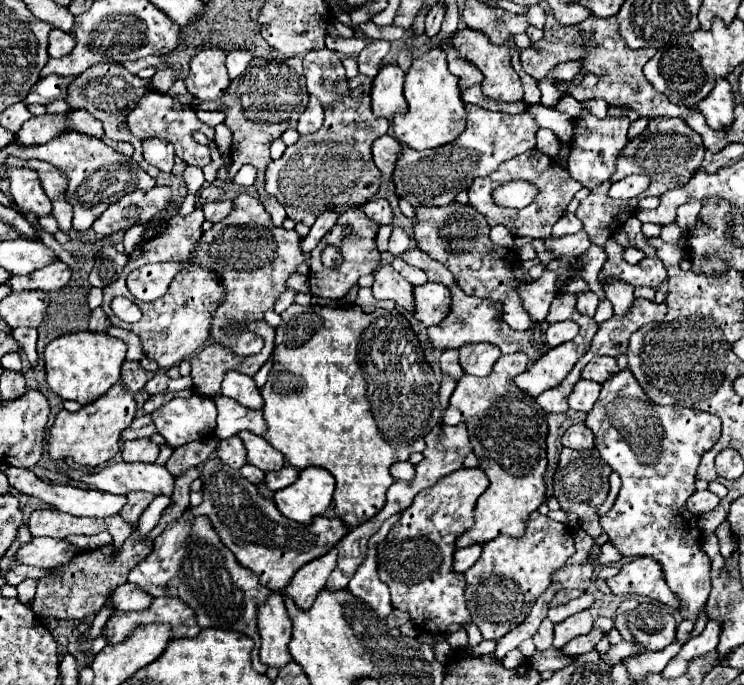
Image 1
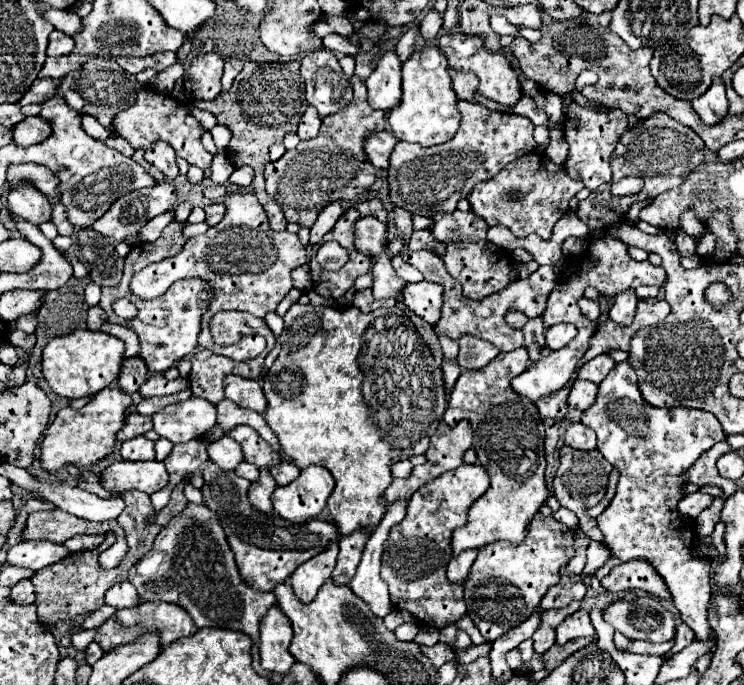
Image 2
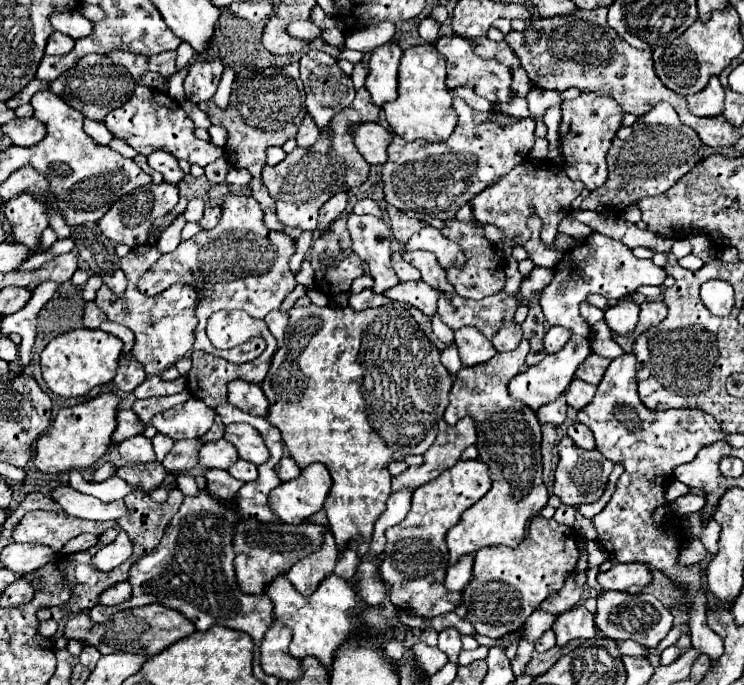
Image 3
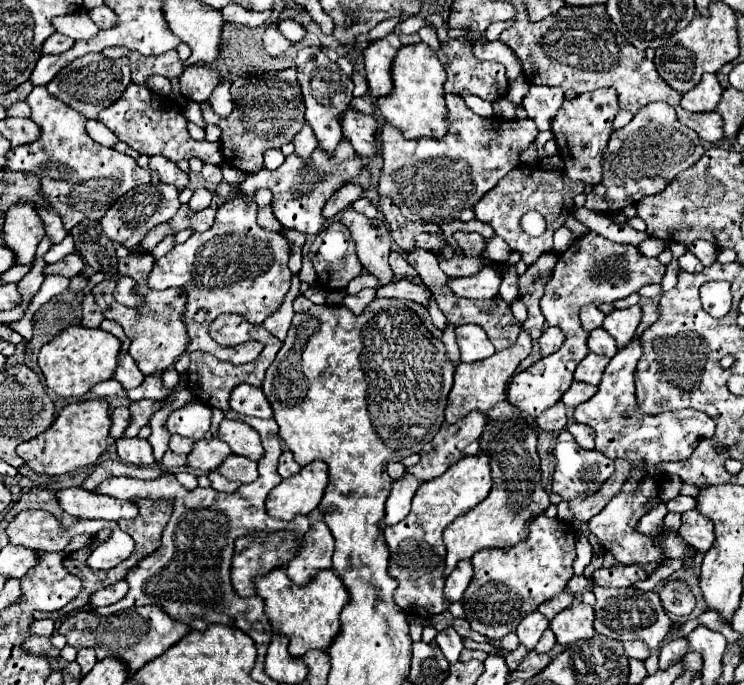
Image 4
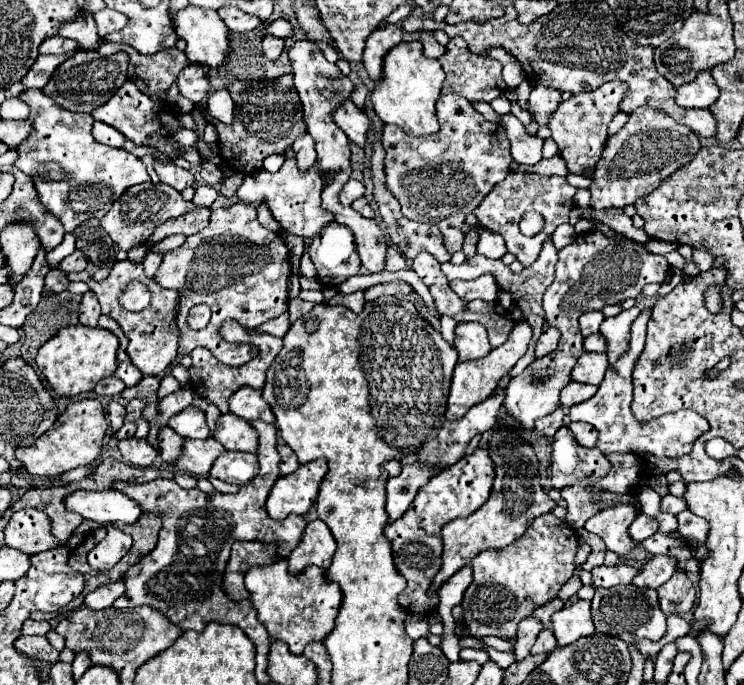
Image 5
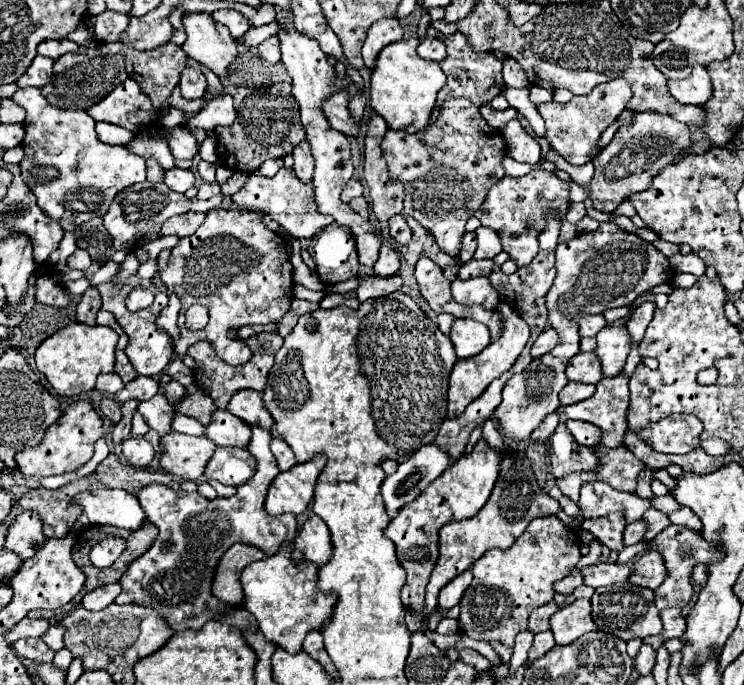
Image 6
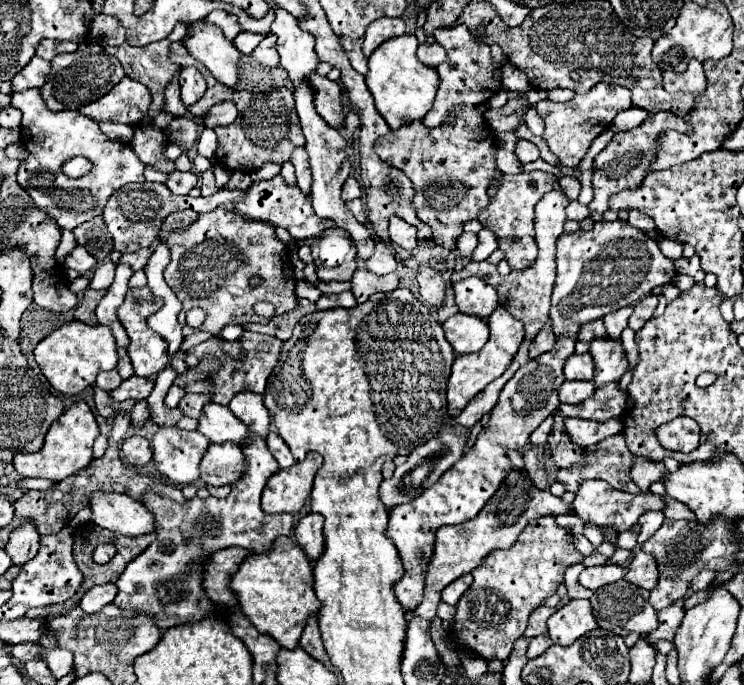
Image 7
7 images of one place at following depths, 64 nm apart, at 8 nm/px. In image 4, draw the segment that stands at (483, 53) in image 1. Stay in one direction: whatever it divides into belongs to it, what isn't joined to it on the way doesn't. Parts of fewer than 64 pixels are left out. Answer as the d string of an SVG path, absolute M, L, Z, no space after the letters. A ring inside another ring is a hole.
M448 38L444 44L440 44L438 58L446 68L448 80L444 84L446 92L462 92L468 90L482 100L494 102L498 98L504 98L508 92L508 78L506 78L506 68L498 62L482 62L472 54L472 44L464 38Z

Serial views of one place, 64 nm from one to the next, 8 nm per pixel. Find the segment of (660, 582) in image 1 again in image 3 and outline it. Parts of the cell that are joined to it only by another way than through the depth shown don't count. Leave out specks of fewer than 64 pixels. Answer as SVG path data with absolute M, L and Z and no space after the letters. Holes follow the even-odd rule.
M642 562L616 564L608 572L598 574L598 582L604 590L626 592L630 586L648 586L652 582L652 572Z

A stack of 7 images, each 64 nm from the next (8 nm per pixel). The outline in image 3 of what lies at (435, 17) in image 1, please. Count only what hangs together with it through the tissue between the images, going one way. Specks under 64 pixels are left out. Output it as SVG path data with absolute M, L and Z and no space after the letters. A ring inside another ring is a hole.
M424 18L422 22L420 22L420 26L418 26L418 34L422 36L422 40L424 42L430 42L430 44L434 44L436 40L438 40L438 28L440 28L440 24L434 20L434 18Z

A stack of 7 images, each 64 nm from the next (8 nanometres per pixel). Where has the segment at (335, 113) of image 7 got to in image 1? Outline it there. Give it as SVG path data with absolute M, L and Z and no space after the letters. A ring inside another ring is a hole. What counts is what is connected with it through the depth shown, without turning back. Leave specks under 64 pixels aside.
M384 134L376 140L376 144L372 146L372 156L374 156L374 162L382 174L392 176L396 160L400 156L400 150L402 150L402 144L388 134Z

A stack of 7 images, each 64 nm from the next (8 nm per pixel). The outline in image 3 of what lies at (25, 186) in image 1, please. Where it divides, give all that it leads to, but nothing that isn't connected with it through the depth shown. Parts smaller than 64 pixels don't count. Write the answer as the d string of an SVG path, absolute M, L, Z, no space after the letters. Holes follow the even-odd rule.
M24 192L4 204L4 214L12 224L12 240L36 250L36 242L48 226L48 206L38 196Z

